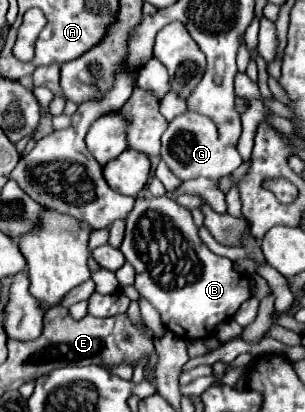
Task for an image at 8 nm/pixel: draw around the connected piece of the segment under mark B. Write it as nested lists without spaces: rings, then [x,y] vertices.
[[[166,196],[140,198],[136,202],[138,204],[134,204],[132,212],[126,218],[126,236],[120,246],[122,254],[136,270],[136,290],[144,298],[148,298],[148,302],[158,310],[162,324],[170,332],[176,332],[176,336],[180,336],[186,342],[208,338],[210,334],[214,334],[218,324],[232,318],[240,304],[250,298],[248,276],[236,272],[232,260],[216,256],[206,248],[206,244],[198,238],[198,226],[194,226],[190,210],[186,210],[184,206],[178,206],[174,200],[168,200]]]

